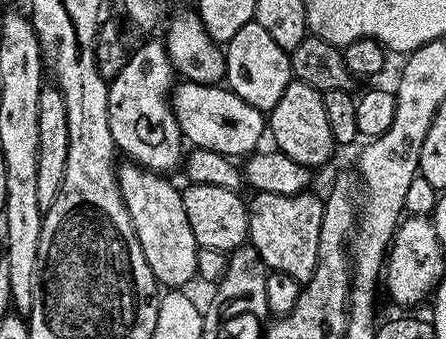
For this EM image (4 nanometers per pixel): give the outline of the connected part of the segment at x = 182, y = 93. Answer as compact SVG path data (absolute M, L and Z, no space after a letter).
M179 81L170 92L169 102L175 111L183 138L191 147L213 149L228 157L247 157L265 139L264 112L241 101L241 97L237 97L237 93L226 86Z

